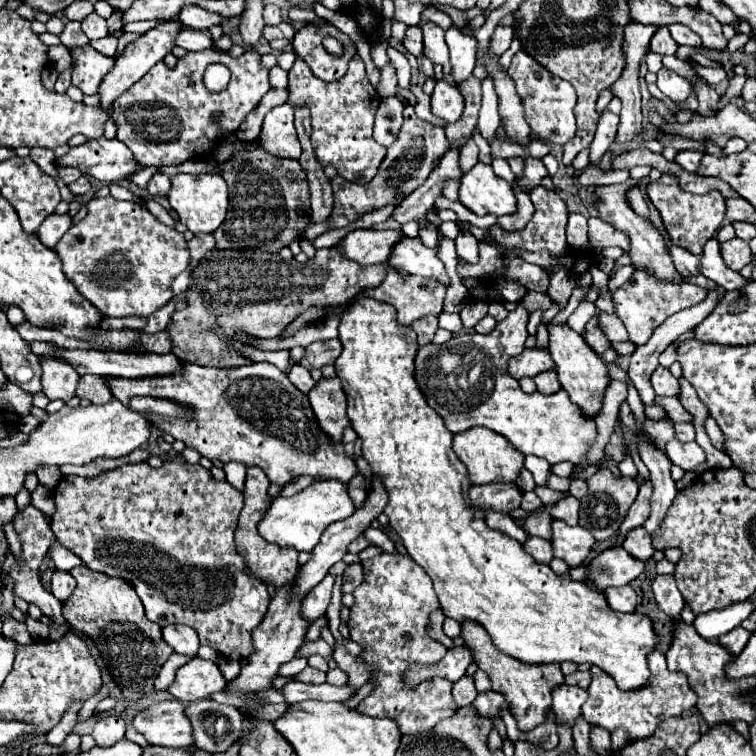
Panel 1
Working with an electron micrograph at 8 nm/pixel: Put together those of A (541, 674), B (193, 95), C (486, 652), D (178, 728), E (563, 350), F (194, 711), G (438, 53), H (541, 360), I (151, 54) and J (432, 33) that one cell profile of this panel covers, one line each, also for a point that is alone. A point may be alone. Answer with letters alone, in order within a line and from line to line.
A C
B
D
E
F
G J
H
I

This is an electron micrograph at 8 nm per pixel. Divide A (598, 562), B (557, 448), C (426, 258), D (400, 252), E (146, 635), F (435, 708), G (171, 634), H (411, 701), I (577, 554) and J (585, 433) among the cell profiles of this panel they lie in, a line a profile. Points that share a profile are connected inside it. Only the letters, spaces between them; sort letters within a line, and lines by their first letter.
A
B J
C D
E
F H
G
I

